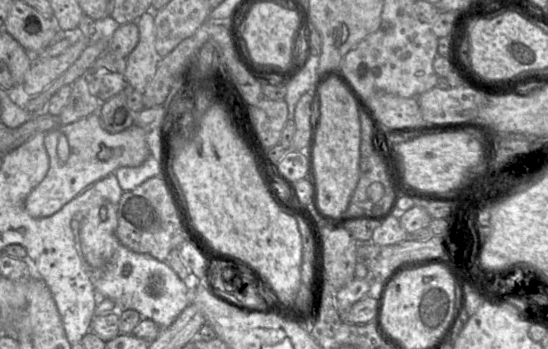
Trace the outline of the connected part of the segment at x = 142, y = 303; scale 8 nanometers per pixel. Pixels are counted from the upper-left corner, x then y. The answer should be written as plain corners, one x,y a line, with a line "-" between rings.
120,244
114,253
114,260
102,267
95,268
105,269
105,273
94,281
95,291
99,297
113,299
118,312
126,309
138,311
142,318
151,319
160,329
168,327
190,303
190,289
184,281
178,277
166,261
157,260
149,254
134,252

